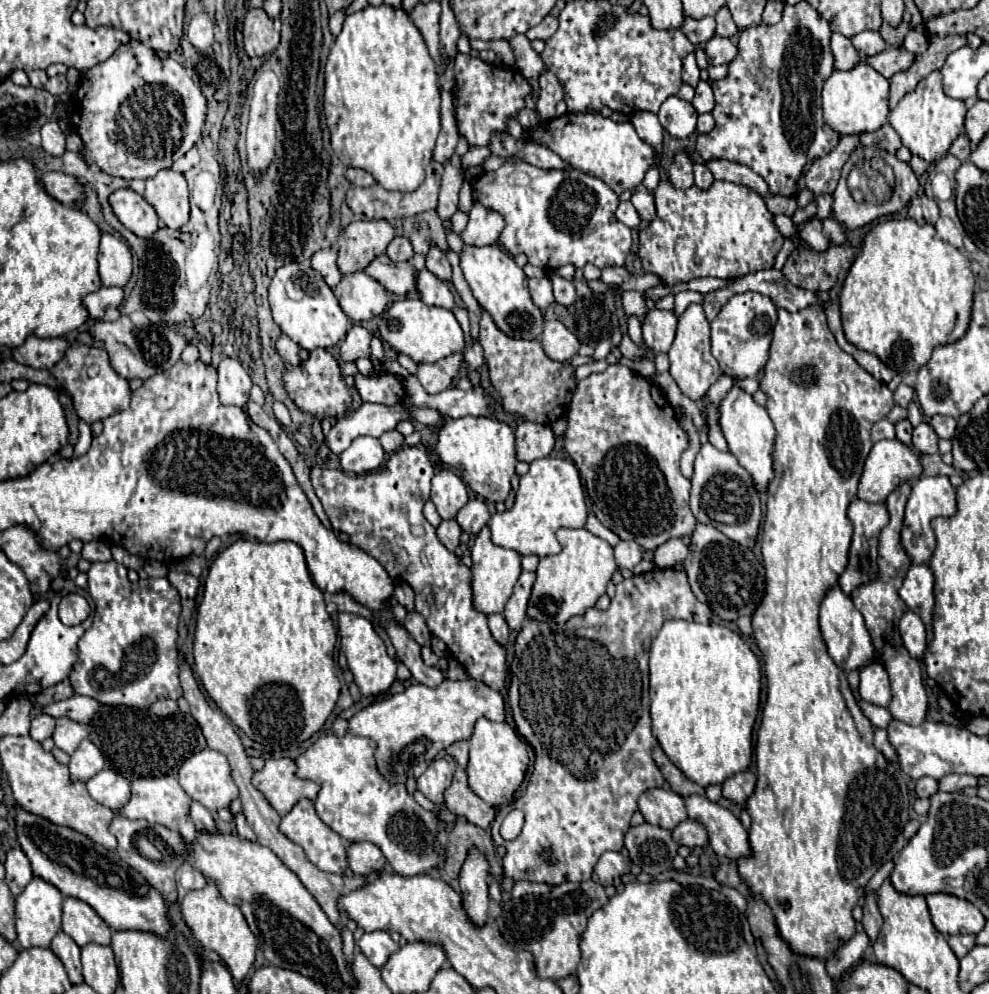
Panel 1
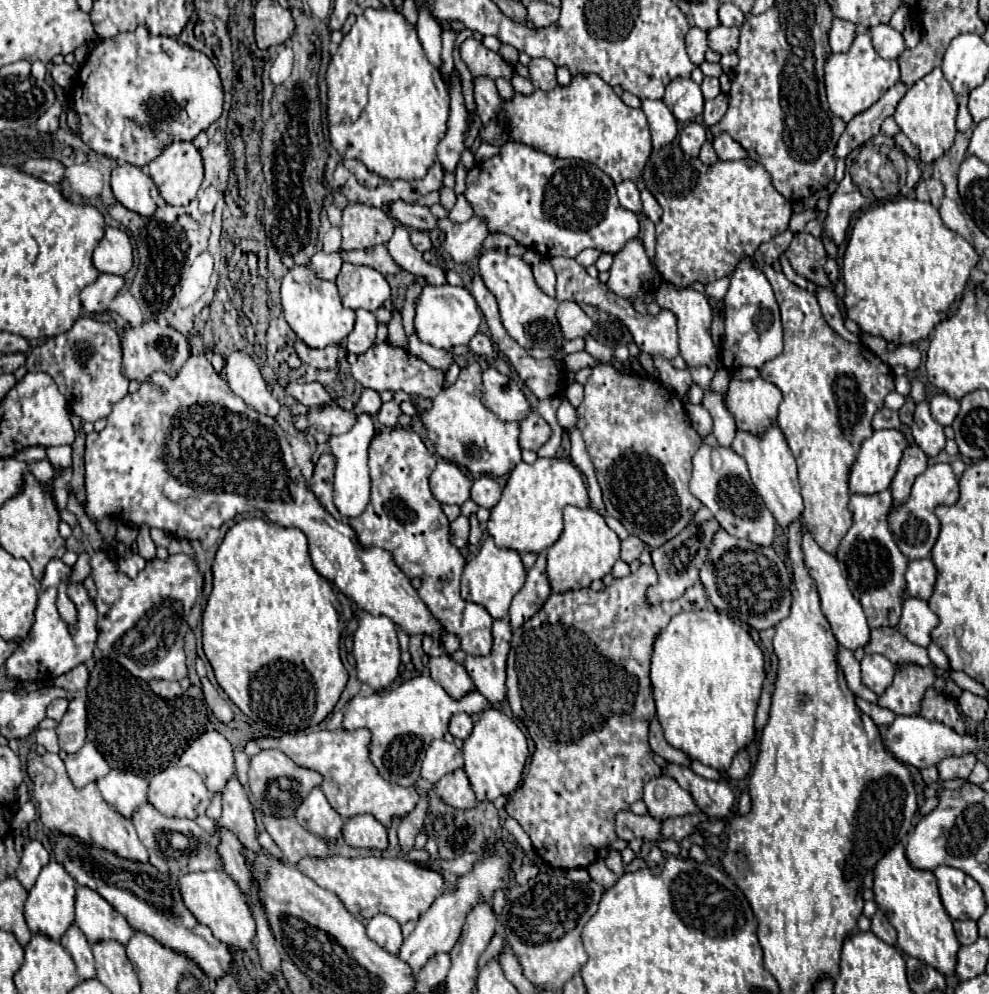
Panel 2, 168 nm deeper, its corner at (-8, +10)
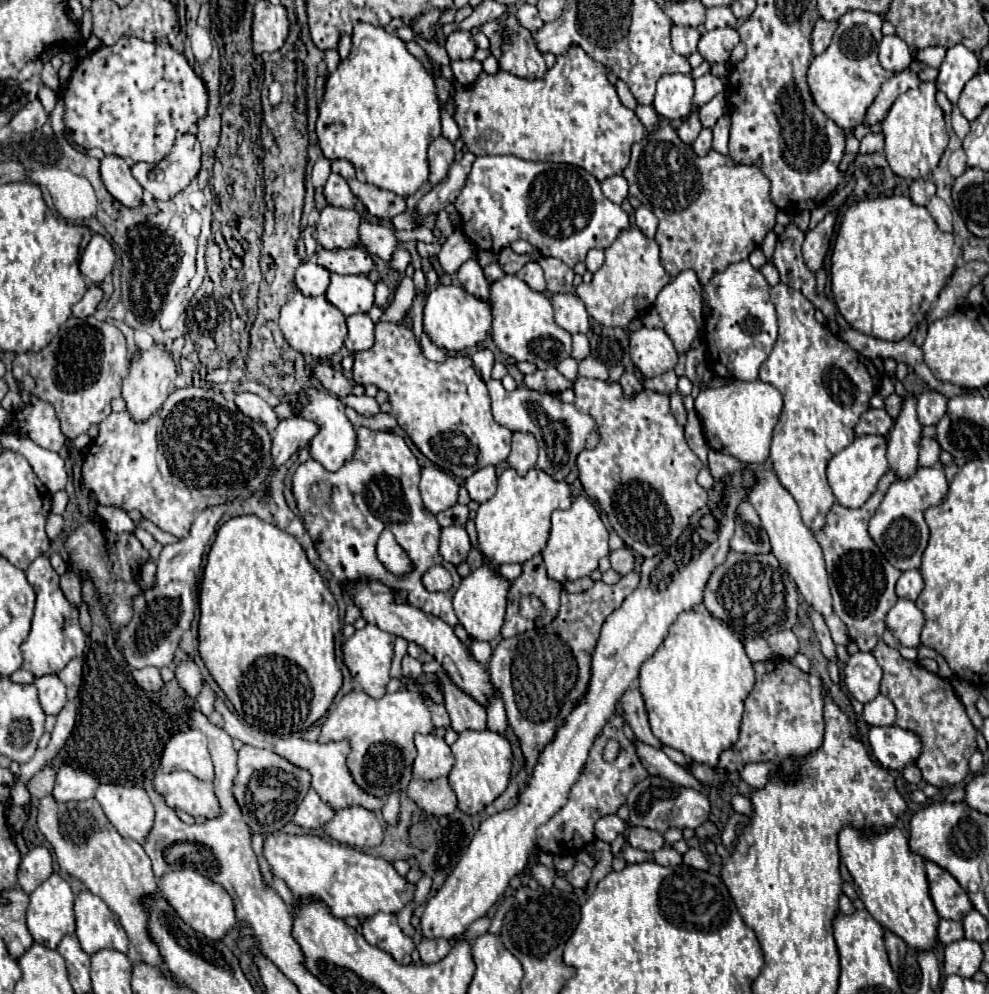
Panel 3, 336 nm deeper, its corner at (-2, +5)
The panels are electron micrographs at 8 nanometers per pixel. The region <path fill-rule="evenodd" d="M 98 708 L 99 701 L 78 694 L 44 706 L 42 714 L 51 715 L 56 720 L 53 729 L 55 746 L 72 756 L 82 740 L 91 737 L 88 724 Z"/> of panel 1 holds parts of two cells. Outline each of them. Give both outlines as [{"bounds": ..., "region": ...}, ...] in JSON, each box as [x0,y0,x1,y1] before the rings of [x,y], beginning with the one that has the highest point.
[{"bounds":[42,694,99,724],"region":[[[74,694],[63,701],[52,702],[44,706],[42,714],[51,715],[52,718],[68,717],[72,721],[89,724],[96,715],[99,701],[85,695]]]},{"bounds":[53,717,91,756],"region":[[[60,717],[55,720],[55,728],[53,729],[54,744],[58,749],[72,756],[82,740],[91,737],[88,725],[72,721],[68,717]]]}]

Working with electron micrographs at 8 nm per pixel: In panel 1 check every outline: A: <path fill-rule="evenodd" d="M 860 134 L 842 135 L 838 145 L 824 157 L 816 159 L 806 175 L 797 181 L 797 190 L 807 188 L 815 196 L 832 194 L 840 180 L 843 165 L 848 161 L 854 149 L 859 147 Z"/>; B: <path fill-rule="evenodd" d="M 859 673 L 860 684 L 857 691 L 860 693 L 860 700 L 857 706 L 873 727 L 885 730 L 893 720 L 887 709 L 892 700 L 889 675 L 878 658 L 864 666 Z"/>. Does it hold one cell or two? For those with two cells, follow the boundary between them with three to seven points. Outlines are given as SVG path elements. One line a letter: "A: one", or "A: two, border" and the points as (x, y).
A: one
B: two, border (860, 698), (873, 703), (886, 708)

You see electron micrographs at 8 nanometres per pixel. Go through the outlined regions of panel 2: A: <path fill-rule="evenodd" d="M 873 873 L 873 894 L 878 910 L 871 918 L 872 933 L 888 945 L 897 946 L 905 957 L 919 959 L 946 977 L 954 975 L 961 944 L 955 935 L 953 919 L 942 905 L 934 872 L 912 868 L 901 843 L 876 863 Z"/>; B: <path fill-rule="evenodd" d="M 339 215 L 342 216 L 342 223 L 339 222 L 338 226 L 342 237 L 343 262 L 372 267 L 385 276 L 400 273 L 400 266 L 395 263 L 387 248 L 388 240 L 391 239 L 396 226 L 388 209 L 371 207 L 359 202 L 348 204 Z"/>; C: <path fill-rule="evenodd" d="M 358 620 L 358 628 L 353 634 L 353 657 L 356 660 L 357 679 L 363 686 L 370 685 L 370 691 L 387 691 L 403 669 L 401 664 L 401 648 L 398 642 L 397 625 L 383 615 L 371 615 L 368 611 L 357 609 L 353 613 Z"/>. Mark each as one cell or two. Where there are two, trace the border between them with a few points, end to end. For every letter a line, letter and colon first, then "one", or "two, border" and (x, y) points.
A: two, border (878, 908), (883, 912), (896, 933), (896, 945)
B: two, border (386, 244), (379, 243), (368, 248), (341, 250)
C: one

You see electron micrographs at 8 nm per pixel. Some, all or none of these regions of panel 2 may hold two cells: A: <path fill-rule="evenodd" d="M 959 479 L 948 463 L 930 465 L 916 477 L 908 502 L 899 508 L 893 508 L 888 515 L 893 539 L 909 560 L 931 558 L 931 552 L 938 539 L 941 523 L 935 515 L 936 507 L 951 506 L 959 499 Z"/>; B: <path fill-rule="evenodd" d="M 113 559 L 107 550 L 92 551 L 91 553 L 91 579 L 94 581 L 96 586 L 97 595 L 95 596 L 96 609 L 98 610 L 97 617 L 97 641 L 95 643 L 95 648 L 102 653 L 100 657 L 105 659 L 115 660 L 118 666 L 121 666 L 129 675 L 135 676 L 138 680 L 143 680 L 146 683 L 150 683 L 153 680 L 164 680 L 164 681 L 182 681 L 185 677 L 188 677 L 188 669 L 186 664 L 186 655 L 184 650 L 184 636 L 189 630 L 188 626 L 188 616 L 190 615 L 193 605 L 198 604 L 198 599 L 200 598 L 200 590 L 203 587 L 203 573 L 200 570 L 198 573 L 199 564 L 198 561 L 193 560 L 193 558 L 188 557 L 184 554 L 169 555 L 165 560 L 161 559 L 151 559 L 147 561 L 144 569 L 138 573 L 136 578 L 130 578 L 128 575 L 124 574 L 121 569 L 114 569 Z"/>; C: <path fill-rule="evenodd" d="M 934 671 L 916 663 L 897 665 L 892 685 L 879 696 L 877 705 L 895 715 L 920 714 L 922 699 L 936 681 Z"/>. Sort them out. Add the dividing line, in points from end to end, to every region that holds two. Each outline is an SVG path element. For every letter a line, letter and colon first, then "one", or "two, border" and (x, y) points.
A: one
B: one
C: one

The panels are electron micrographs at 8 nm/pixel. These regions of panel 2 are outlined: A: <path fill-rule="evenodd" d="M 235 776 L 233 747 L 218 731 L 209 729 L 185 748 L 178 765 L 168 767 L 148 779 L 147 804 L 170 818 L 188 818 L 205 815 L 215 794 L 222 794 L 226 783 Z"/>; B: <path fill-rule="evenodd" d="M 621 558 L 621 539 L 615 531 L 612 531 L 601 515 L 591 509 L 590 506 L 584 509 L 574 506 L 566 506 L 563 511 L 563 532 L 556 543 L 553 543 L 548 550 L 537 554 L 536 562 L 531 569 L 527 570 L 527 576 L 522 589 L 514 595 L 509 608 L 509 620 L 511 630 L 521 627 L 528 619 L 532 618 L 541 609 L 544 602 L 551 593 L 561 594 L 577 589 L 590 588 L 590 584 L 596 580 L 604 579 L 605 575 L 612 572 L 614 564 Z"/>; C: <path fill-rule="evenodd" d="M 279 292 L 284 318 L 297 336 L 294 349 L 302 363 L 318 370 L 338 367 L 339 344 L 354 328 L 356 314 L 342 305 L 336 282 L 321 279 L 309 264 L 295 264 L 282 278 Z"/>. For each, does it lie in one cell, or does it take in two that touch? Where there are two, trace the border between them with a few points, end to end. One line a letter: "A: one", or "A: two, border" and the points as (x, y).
A: two, border (178, 765), (189, 766), (201, 778), (205, 786), (215, 793)
B: two, border (546, 551), (545, 573), (552, 592)
C: two, border (297, 338), (301, 338), (309, 346), (315, 348), (323, 348), (332, 343), (338, 346)

